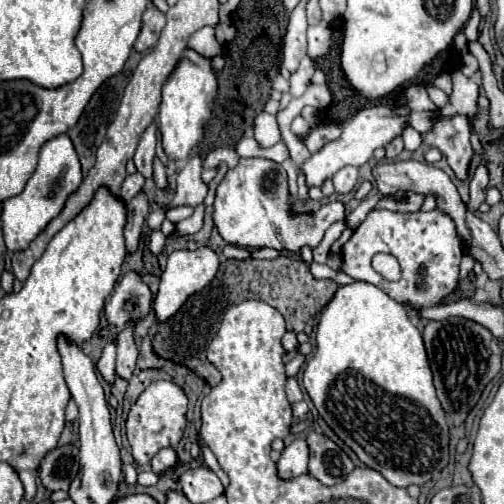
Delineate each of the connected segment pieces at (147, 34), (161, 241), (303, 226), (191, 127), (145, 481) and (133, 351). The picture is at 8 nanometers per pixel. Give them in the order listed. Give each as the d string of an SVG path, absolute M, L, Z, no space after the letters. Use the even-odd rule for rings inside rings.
M149 6L143 12L143 26L141 26L141 34L135 42L135 50L143 54L149 48L153 48L159 40L159 32L163 30L163 24L165 24L165 16L155 6Z
M161 230L151 232L151 238L149 238L149 250L151 250L155 256L159 256L159 254L163 252L163 248L165 248L165 236L163 236L163 232L161 232Z
M243 158L217 186L213 220L227 244L241 248L275 248L299 254L303 246L309 246L311 250L317 248L325 230L333 222L345 218L345 206L337 200L331 200L309 214L295 214L291 204L293 196L287 186L287 172L281 164L267 158Z
M187 48L177 62L175 70L163 84L163 100L158 112L159 131L163 136L163 150L169 158L187 158L189 152L199 144L203 126L211 118L213 100L217 96L217 76L213 72L211 58Z
M147 470L147 472L139 472L139 478L137 478L137 482L141 484L141 486L155 486L163 476L165 476L165 472L167 470L163 470L163 472L159 472L159 474L155 474L153 470Z
M127 324L127 328L119 334L119 342L117 342L117 376L121 376L123 380L131 380L135 360L137 360L137 346L133 342L133 326L135 324Z

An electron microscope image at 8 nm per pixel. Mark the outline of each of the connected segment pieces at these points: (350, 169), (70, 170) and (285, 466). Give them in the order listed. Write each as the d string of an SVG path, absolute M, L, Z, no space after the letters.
M345 166L341 168L335 176L333 176L333 184L335 184L335 192L337 194L347 194L355 188L357 184L357 168L355 166Z
M61 134L45 142L43 148L39 150L37 170L27 180L23 192L3 202L1 222L3 222L3 240L5 240L7 250L19 252L27 248L37 238L37 234L49 224L49 220L53 220L61 212L65 200L81 184L81 180L83 180L81 164L71 144L71 138L67 134Z
M305 438L293 440L283 452L277 462L277 470L281 478L295 478L301 474L307 474L307 462L309 462L309 446Z

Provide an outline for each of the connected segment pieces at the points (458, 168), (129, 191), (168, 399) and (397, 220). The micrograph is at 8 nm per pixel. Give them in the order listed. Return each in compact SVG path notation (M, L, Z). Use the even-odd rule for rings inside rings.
M455 116L451 120L439 120L433 130L423 134L423 144L439 148L459 180L469 180L469 164L473 158L471 130L473 124L465 116Z
M135 172L135 174L127 176L127 178L125 178L125 182L123 182L123 186L121 186L119 198L121 198L123 202L129 202L135 194L139 194L139 192L141 192L143 184L145 184L145 178L143 178L139 172Z
M159 380L147 386L143 394L137 398L137 402L131 406L131 412L127 418L127 440L131 446L133 460L139 466L145 466L161 448L167 448L167 446L175 448L183 438L183 430L187 424L185 414L187 414L187 396L177 384Z
M375 208L367 214L367 218L353 230L351 238L341 246L341 270L349 274L353 280L369 282L381 290L385 290L393 300L405 306L409 318L421 318L419 312L423 308L431 308L441 304L457 286L459 280L459 234L455 232L455 222L447 212L431 210L431 212L391 212ZM379 252L391 254L401 264L401 280L389 282L381 274L371 268L371 258Z

